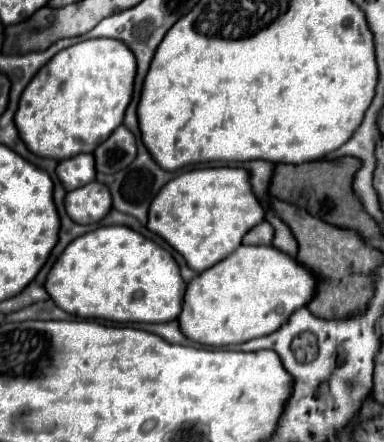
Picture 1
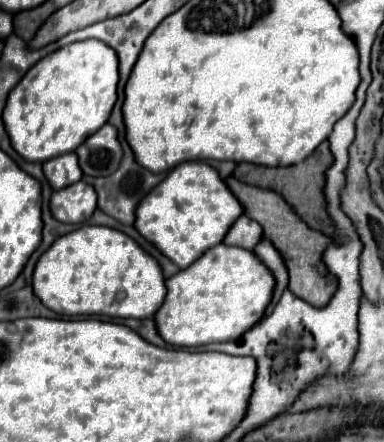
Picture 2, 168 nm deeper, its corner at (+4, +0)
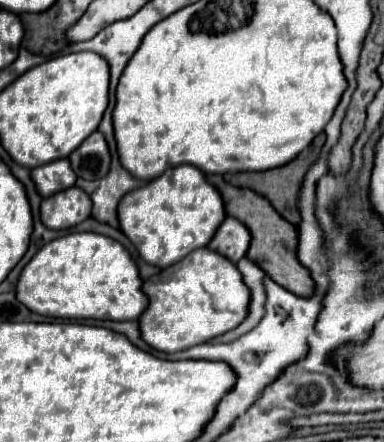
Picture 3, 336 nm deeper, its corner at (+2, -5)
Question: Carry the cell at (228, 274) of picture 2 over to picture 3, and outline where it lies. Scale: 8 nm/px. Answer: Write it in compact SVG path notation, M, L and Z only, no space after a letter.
M206 248L194 250L174 266L144 280L142 292L148 298L148 306L138 318L140 336L150 348L168 354L202 344L236 328L246 318L250 302L250 292L238 268Z

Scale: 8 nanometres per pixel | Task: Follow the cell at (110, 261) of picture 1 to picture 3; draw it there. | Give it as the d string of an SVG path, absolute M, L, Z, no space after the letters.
M72 232L44 244L24 266L16 298L36 314L66 320L136 320L146 308L134 260L116 240L96 232Z

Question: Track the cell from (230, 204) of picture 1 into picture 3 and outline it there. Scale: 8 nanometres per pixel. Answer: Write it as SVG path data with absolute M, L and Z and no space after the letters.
M194 166L170 168L166 174L126 194L118 204L120 230L136 246L140 258L158 268L168 268L192 250L204 248L224 218L222 198Z

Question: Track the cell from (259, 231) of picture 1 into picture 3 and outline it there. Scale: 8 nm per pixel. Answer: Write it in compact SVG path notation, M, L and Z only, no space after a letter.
M224 218L206 248L222 254L230 262L238 262L244 258L246 246L250 246L250 234L246 234L246 226L234 218Z

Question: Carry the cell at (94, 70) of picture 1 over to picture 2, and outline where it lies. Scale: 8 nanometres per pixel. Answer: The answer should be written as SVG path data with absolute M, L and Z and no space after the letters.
M104 41L70 43L40 59L12 89L4 107L4 127L12 147L26 161L48 161L76 151L110 117L118 99L118 57Z

